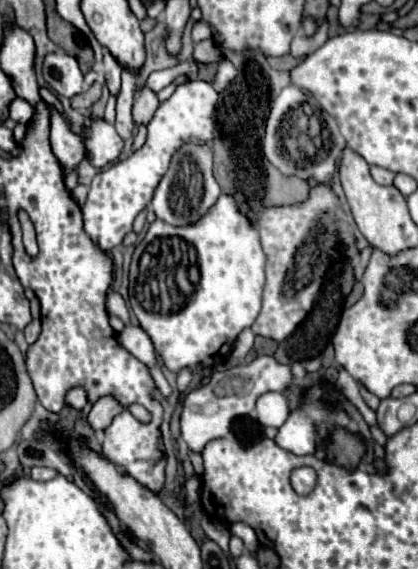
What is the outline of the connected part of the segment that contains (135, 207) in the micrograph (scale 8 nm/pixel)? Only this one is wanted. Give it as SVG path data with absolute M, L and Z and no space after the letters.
M191 80L189 84L179 86L171 98L161 102L153 120L147 124L147 140L135 150L129 158L115 162L111 168L101 170L91 186L87 202L83 204L83 220L85 232L105 250L119 246L125 234L131 232L133 220L141 210L145 210L153 198L155 186L161 182L167 172L173 154L187 142L213 142L213 112L217 106L217 92L211 84L201 80Z

